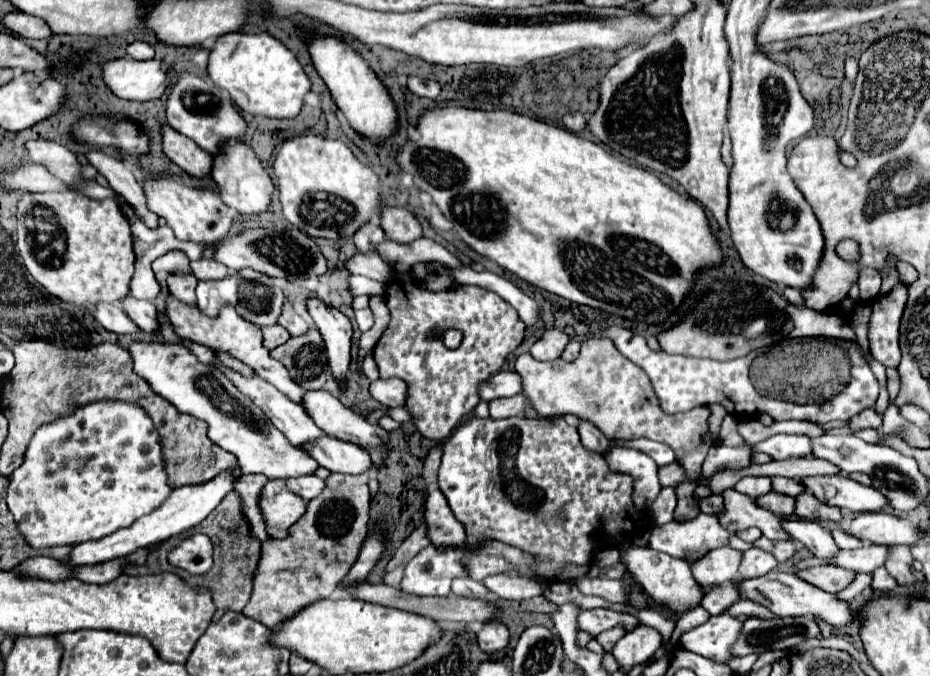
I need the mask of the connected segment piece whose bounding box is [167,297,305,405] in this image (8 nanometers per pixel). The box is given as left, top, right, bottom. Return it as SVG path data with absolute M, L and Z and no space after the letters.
M169 297L169 299L167 299L167 317L169 317L169 321L173 323L175 333L177 333L179 337L189 339L189 341L195 341L195 343L203 343L203 345L209 347L209 349L221 349L221 351L231 353L231 355L237 357L239 361L243 361L243 363L247 363L249 367L253 367L255 373L257 373L261 379L265 379L267 383L275 385L283 395L287 395L289 399L293 399L293 403L299 403L299 405L301 405L301 399L303 399L305 391L303 391L297 383L291 381L291 377L289 377L289 373L287 373L287 369L285 369L285 365L283 365L281 361L275 361L273 357L269 357L269 351L261 345L261 329L255 327L255 325L251 325L251 323L247 323L245 319L241 319L241 317L235 313L233 307L229 307L229 305L223 307L221 313L219 313L219 317L211 319L211 317L201 315L197 307L189 307L189 305L179 303L179 301L175 301L173 297Z

